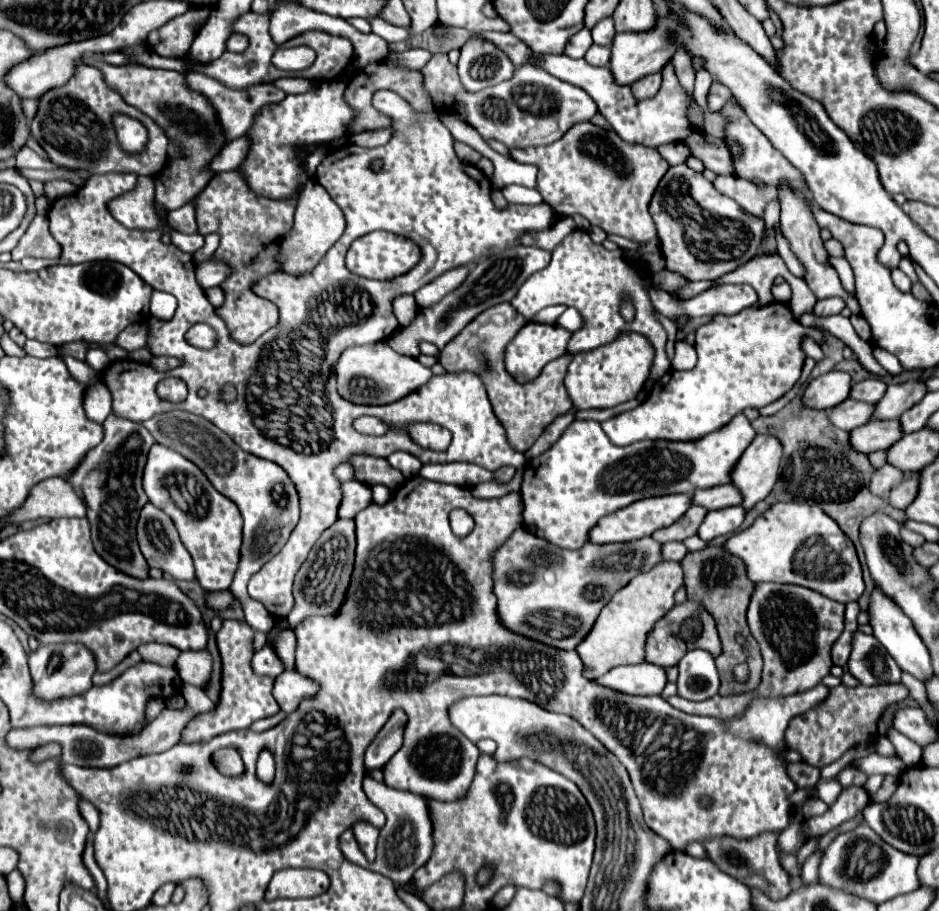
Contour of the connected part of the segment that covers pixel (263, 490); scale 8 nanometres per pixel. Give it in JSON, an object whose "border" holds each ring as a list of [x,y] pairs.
{"border":[[[172,410],[168,414],[146,420],[144,428],[154,436],[158,444],[168,446],[184,458],[188,458],[190,462],[194,462],[208,476],[212,486],[240,508],[240,514],[244,518],[242,548],[230,592],[240,600],[242,608],[246,608],[246,622],[252,628],[260,632],[270,630],[274,626],[270,612],[264,608],[262,602],[250,598],[250,594],[246,592],[246,584],[252,574],[256,574],[270,558],[274,558],[282,550],[298,522],[298,494],[294,490],[294,484],[278,464],[244,452],[238,444],[232,442],[232,438],[228,438],[220,428],[216,428],[202,416]]]}

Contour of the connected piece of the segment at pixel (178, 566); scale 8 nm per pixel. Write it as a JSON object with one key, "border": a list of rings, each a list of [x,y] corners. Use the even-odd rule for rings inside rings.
{"border":[[[146,504],[138,520],[138,544],[150,568],[160,568],[174,580],[190,580],[190,554],[172,520],[154,504]]]}

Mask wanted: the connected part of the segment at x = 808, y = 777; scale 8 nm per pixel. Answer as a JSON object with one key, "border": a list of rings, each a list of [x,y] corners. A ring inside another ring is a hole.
{"border":[[[790,762],[786,766],[786,772],[798,788],[814,788],[816,782],[820,780],[820,770],[812,768],[806,762]]]}

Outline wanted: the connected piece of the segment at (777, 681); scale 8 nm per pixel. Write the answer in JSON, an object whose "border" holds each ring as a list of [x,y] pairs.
{"border":[[[756,584],[750,606],[748,626],[752,636],[762,648],[764,668],[762,682],[754,692],[740,696],[712,696],[700,702],[686,700],[678,695],[668,698],[675,708],[690,714],[712,716],[718,720],[734,720],[742,716],[754,698],[782,698],[814,688],[830,670],[830,646],[844,628],[844,604],[830,600],[816,590],[808,590],[796,584]]]}

